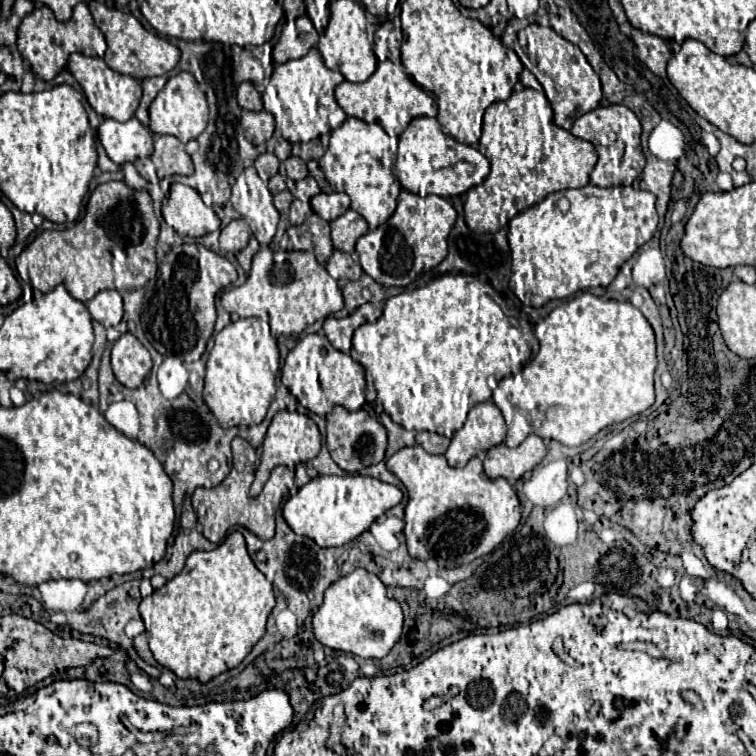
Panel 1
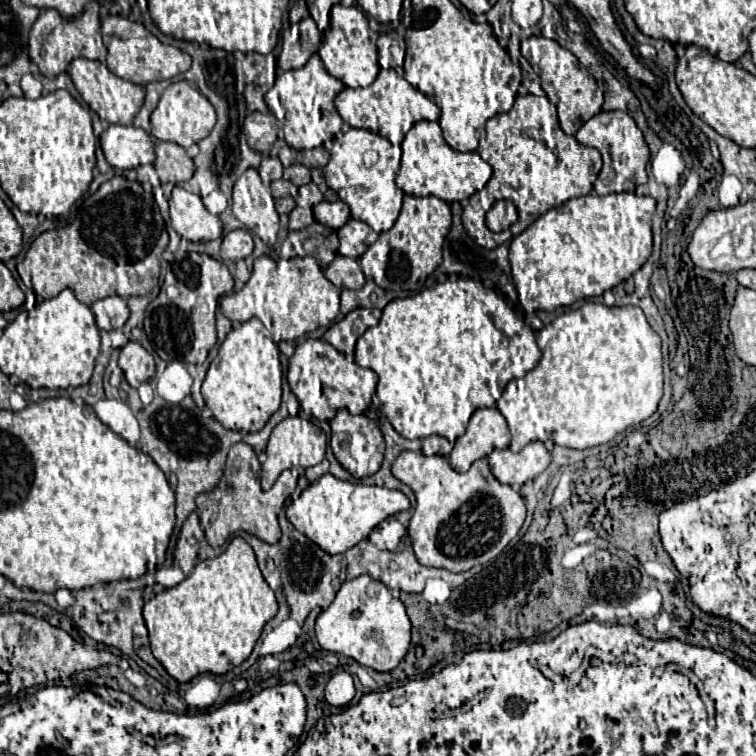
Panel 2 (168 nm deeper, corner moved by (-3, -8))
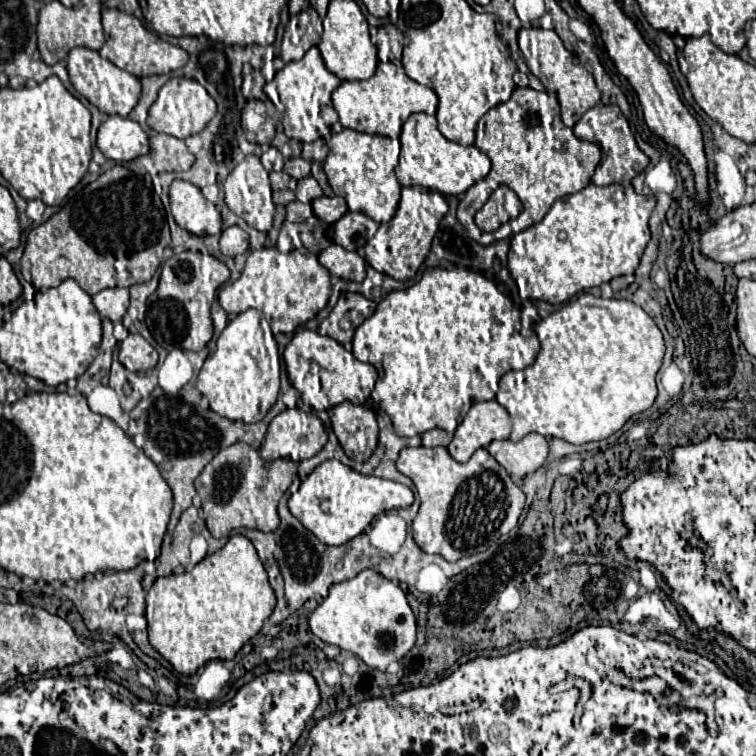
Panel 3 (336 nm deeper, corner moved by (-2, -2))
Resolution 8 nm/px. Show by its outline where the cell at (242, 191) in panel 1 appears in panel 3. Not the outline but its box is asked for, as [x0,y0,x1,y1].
[224,155,274,231]

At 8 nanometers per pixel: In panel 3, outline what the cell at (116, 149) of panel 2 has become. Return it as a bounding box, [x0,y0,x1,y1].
[96,115,150,163]

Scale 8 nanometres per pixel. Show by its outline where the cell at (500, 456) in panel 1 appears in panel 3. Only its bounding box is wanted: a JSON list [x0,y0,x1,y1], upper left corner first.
[488,433,548,477]

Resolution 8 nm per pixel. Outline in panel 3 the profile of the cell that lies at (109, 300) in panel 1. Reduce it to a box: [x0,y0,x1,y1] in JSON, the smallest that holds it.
[92,287,130,321]

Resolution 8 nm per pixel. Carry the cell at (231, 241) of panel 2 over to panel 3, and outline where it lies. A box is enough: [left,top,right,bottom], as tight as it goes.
[220,225,250,257]

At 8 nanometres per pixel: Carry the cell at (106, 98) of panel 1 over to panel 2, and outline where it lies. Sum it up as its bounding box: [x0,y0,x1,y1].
[69,59,145,125]

